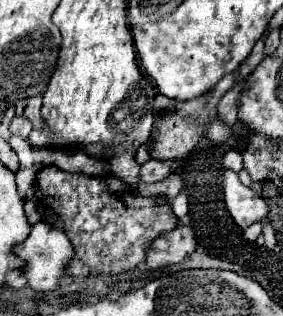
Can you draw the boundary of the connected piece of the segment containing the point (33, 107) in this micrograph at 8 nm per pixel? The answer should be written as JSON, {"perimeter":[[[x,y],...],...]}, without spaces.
{"perimeter":[[[36,95],[32,101],[28,101],[28,105],[24,107],[24,115],[32,121],[32,125],[36,129],[44,129],[44,121],[40,115],[40,105],[42,105],[43,95]]]}

